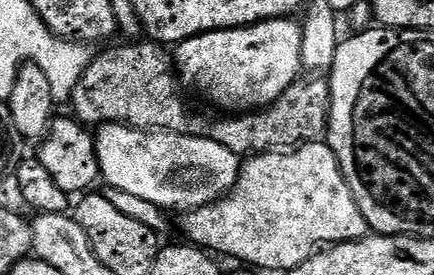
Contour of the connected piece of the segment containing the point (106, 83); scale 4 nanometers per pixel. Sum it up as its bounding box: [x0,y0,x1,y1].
[72,40,330,156]

